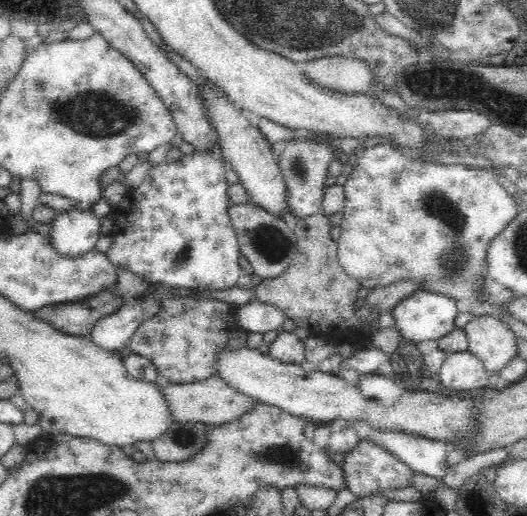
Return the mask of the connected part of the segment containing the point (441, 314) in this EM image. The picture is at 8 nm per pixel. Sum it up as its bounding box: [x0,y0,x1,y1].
[391,289,457,345]

